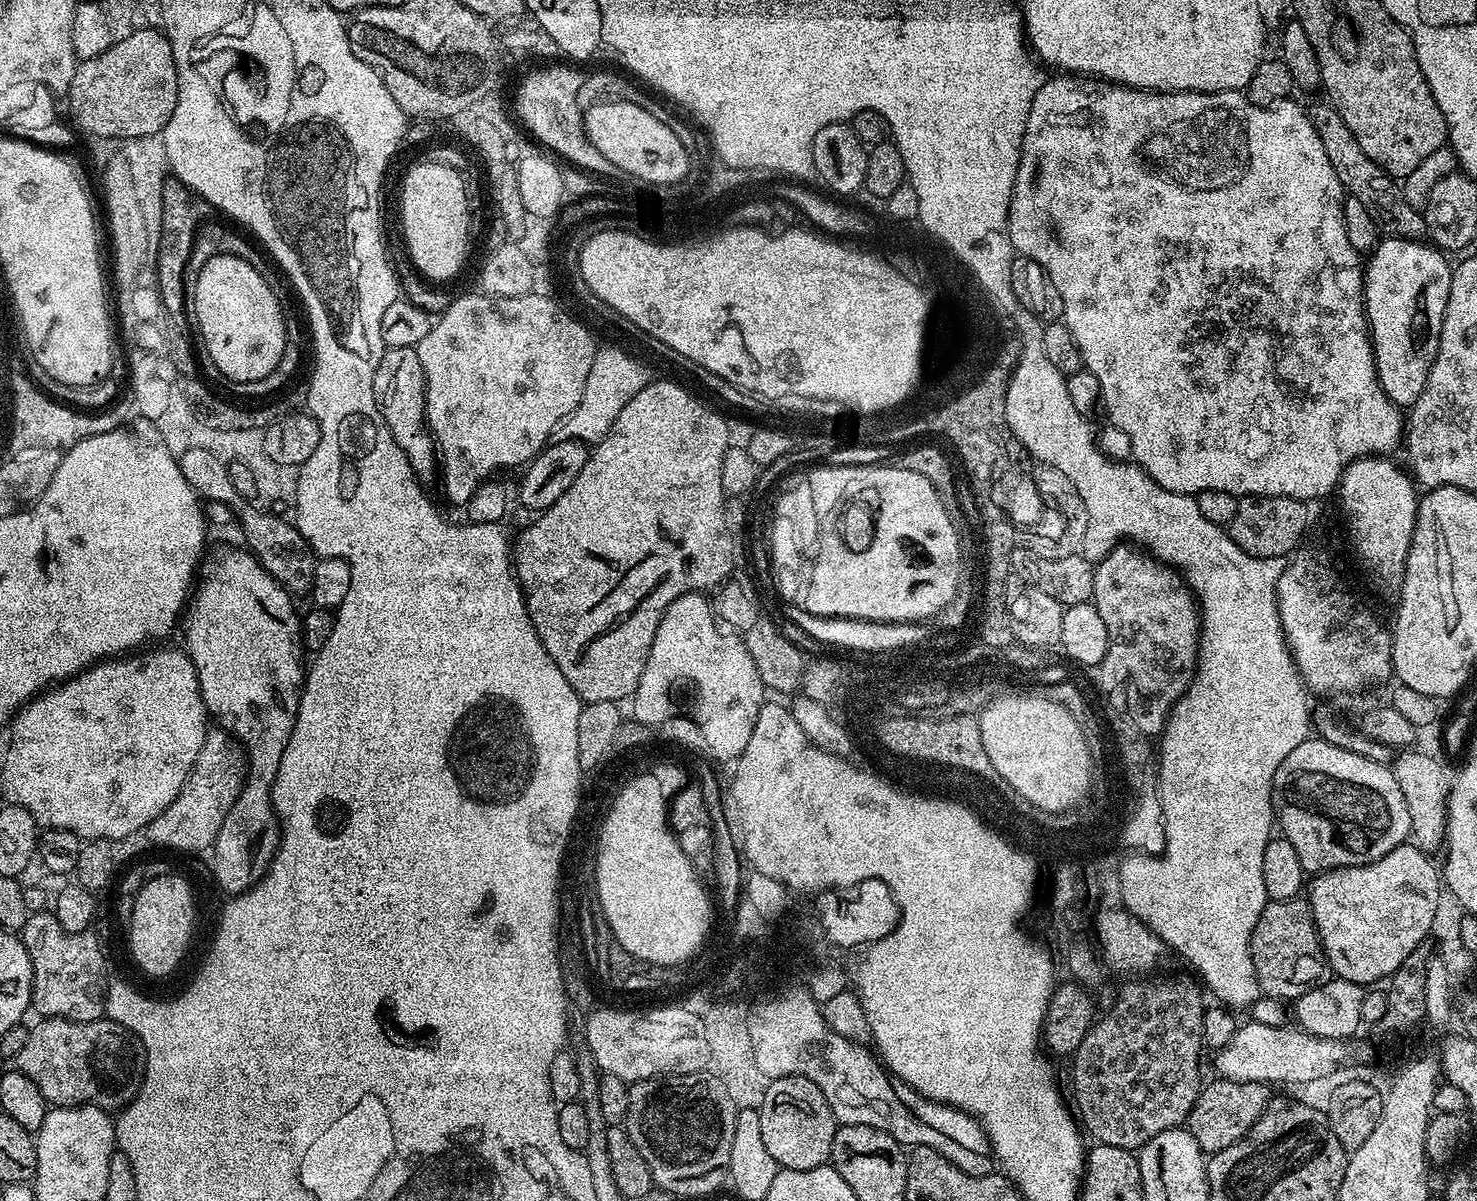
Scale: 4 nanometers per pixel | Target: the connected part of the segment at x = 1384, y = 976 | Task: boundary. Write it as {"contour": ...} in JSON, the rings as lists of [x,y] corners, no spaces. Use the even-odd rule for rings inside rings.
{"contour":[[[1405,842],[1369,864],[1321,872],[1313,879],[1316,880],[1313,884],[1311,881],[1307,885],[1306,899],[1312,908],[1324,957],[1328,959],[1329,969],[1339,979],[1361,986],[1387,981],[1402,966],[1406,954],[1429,939],[1434,910],[1442,889],[1442,876],[1437,865],[1435,868],[1428,860],[1431,860],[1429,853],[1417,848],[1415,843]]]}

